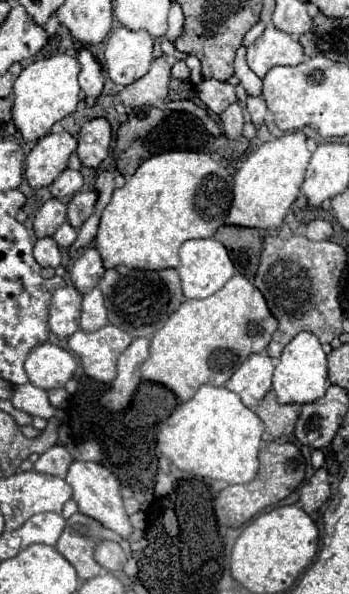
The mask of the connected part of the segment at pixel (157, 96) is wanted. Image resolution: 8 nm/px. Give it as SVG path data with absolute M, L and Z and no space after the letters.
M163 57L153 59L147 75L143 75L139 81L123 87L119 91L119 99L125 107L153 105L153 107L163 109L165 97L169 91L169 79L171 79L171 63Z

